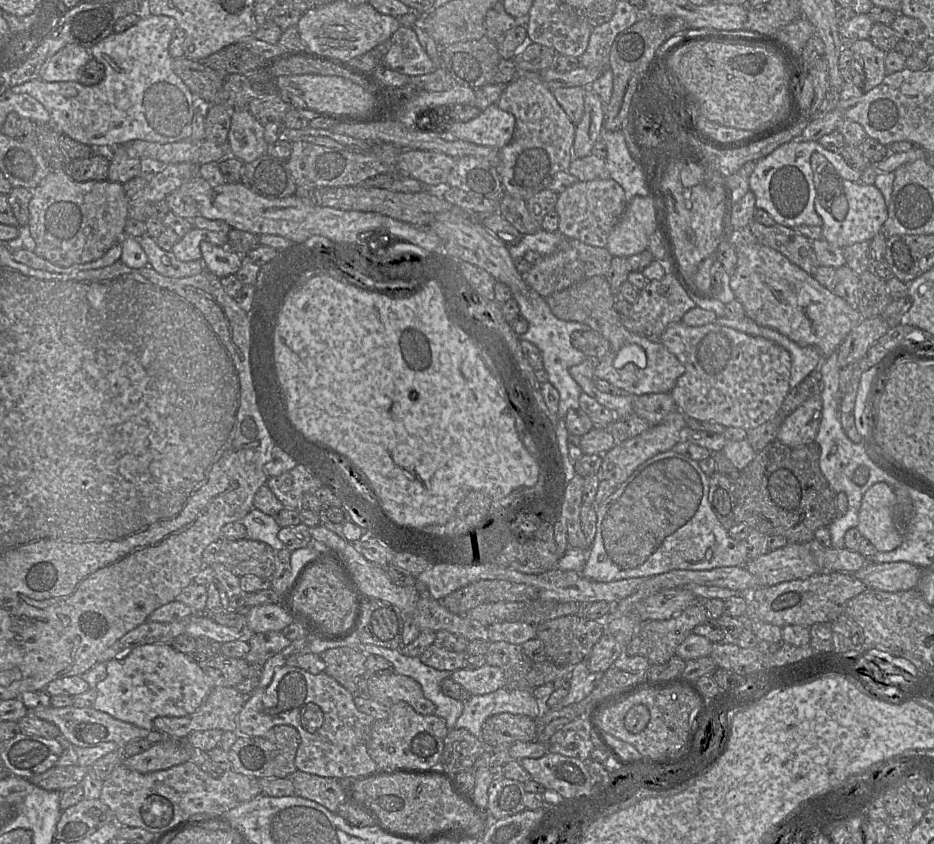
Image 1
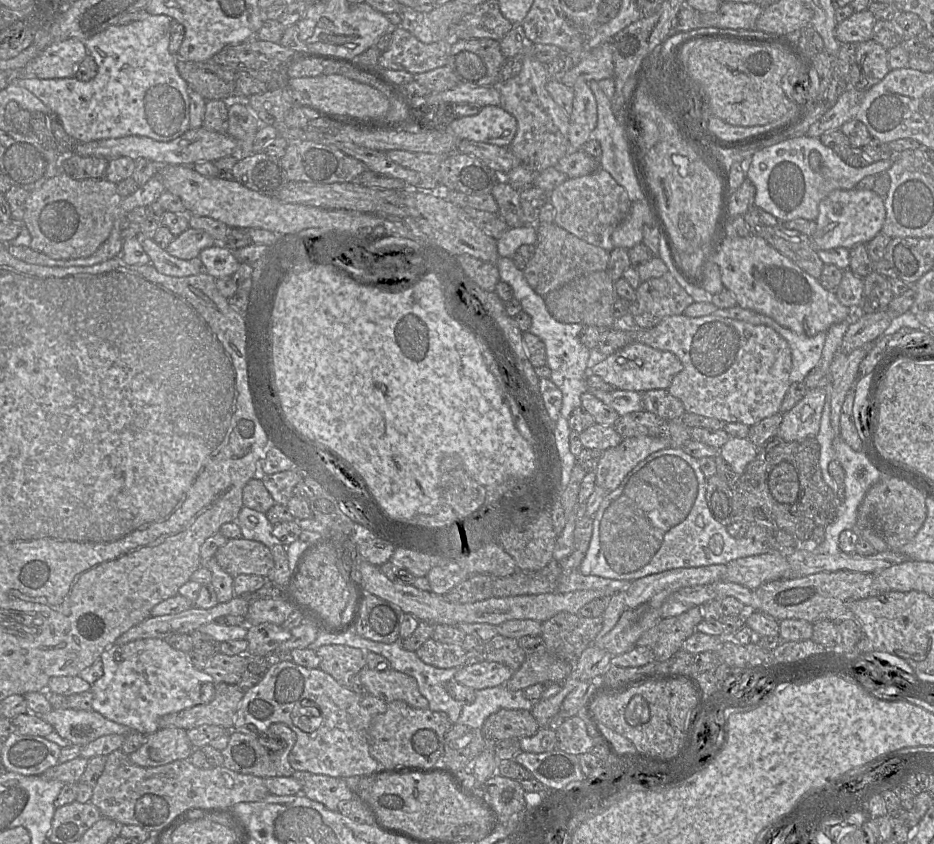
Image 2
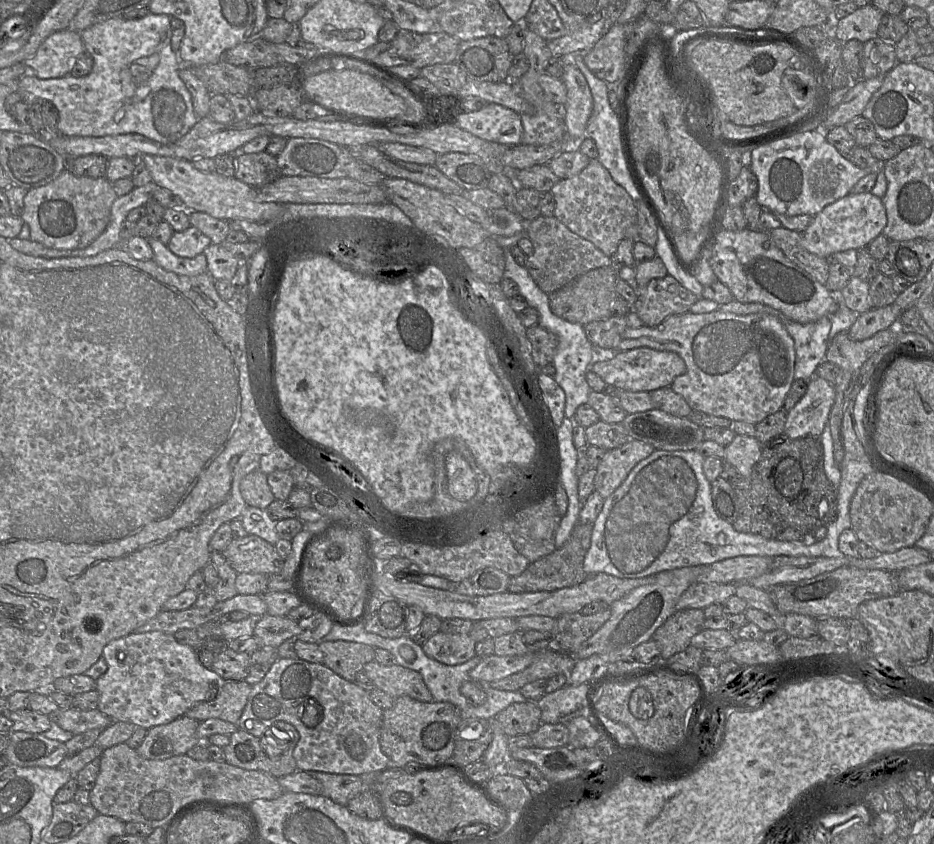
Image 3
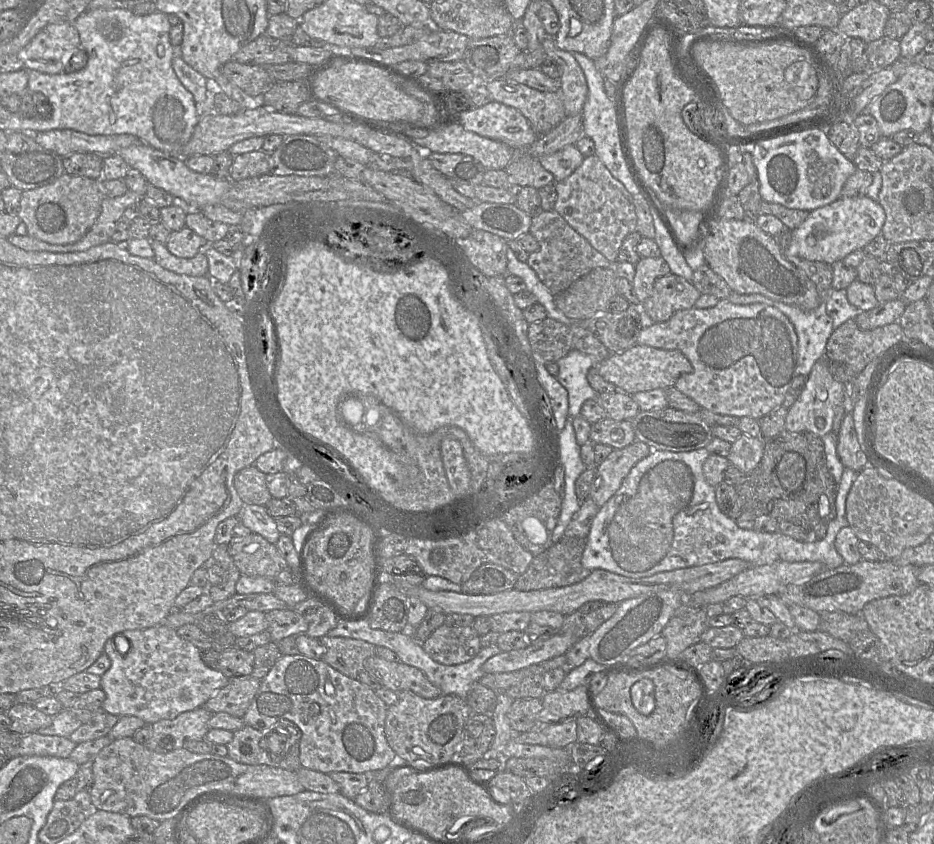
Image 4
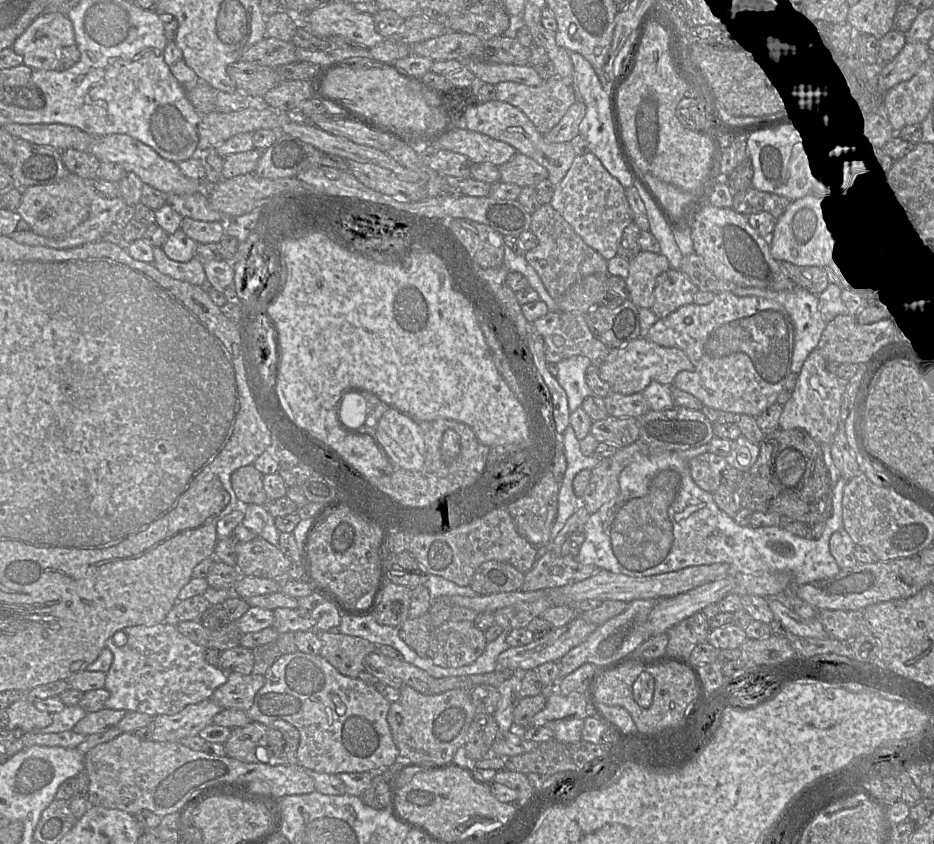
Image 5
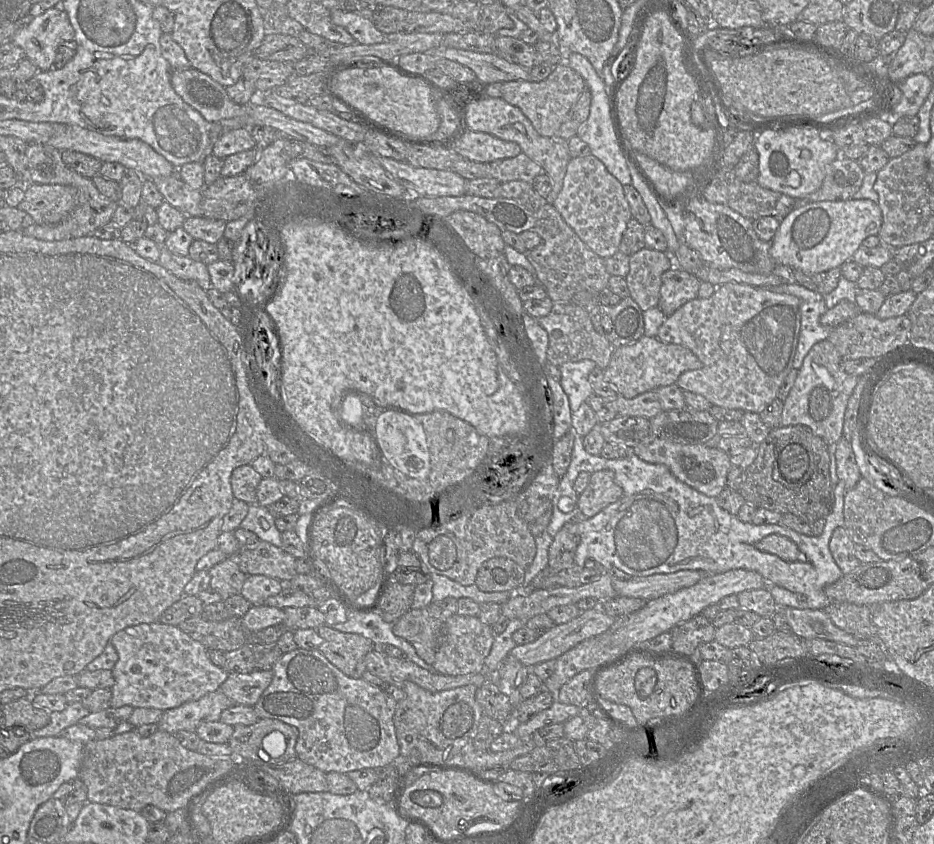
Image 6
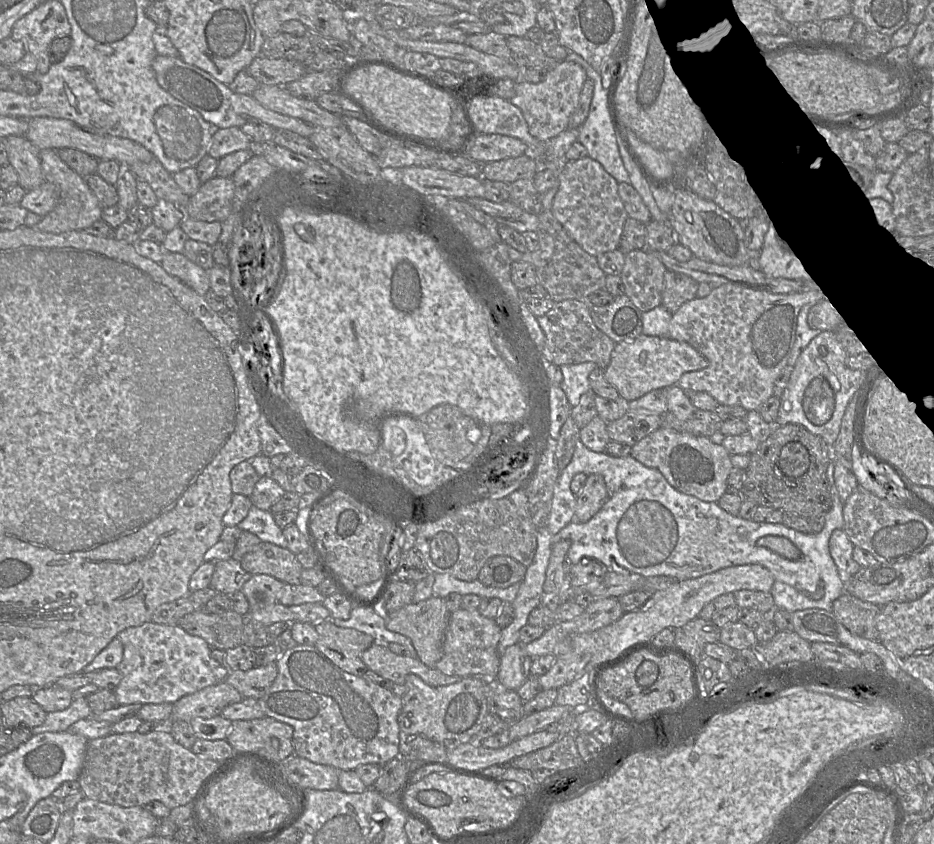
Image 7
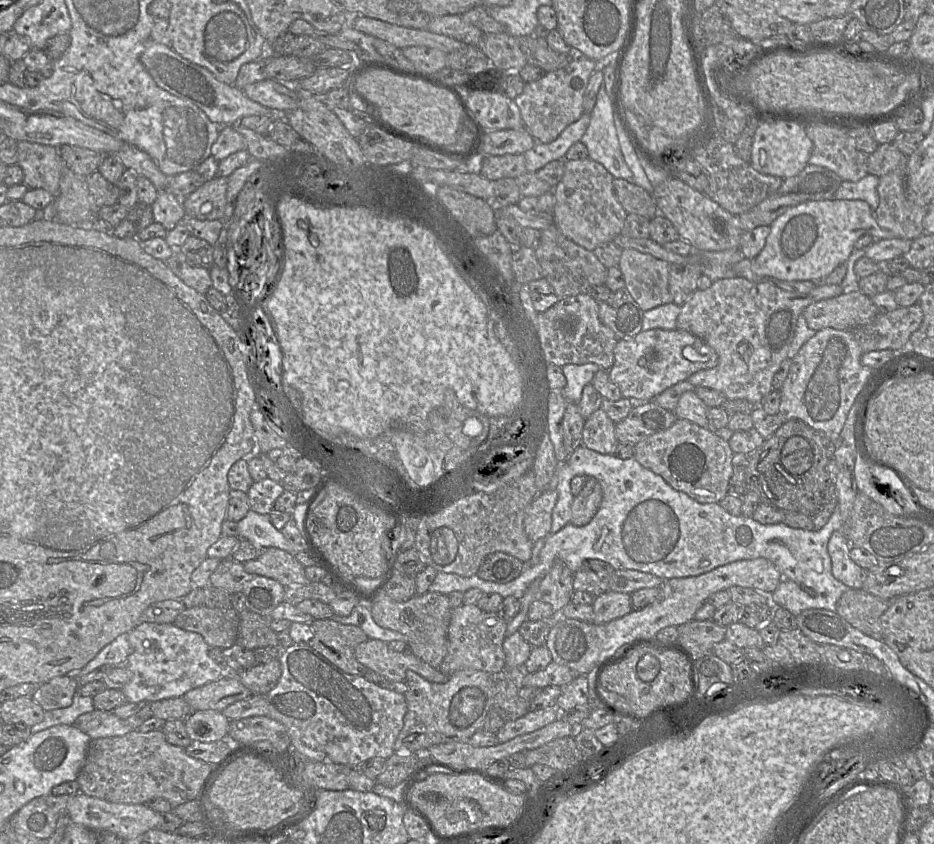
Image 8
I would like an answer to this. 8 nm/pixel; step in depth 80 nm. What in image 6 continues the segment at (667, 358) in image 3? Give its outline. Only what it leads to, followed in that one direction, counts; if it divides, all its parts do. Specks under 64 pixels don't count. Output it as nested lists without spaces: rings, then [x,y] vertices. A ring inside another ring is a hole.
[[[643,335],[635,342],[615,348],[609,365],[604,369],[604,379],[625,398],[634,398],[644,392],[675,384],[682,373],[702,367],[702,362],[690,349]]]

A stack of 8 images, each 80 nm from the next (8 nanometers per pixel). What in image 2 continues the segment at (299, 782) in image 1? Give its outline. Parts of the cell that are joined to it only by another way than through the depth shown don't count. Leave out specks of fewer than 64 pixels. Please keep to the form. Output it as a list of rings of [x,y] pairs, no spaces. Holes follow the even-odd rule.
[[[295,771],[292,775],[302,786],[302,794],[311,800],[323,804],[331,811],[338,811],[341,803],[354,798],[353,791],[344,778]]]

